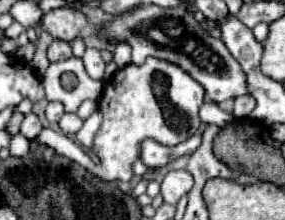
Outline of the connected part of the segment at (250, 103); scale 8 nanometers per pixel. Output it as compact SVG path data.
M246 94L246 96L242 96L242 98L236 98L234 116L236 116L236 118L244 118L244 116L248 116L248 114L254 110L254 106L256 106L256 102L254 102L254 98L252 98L250 94Z

